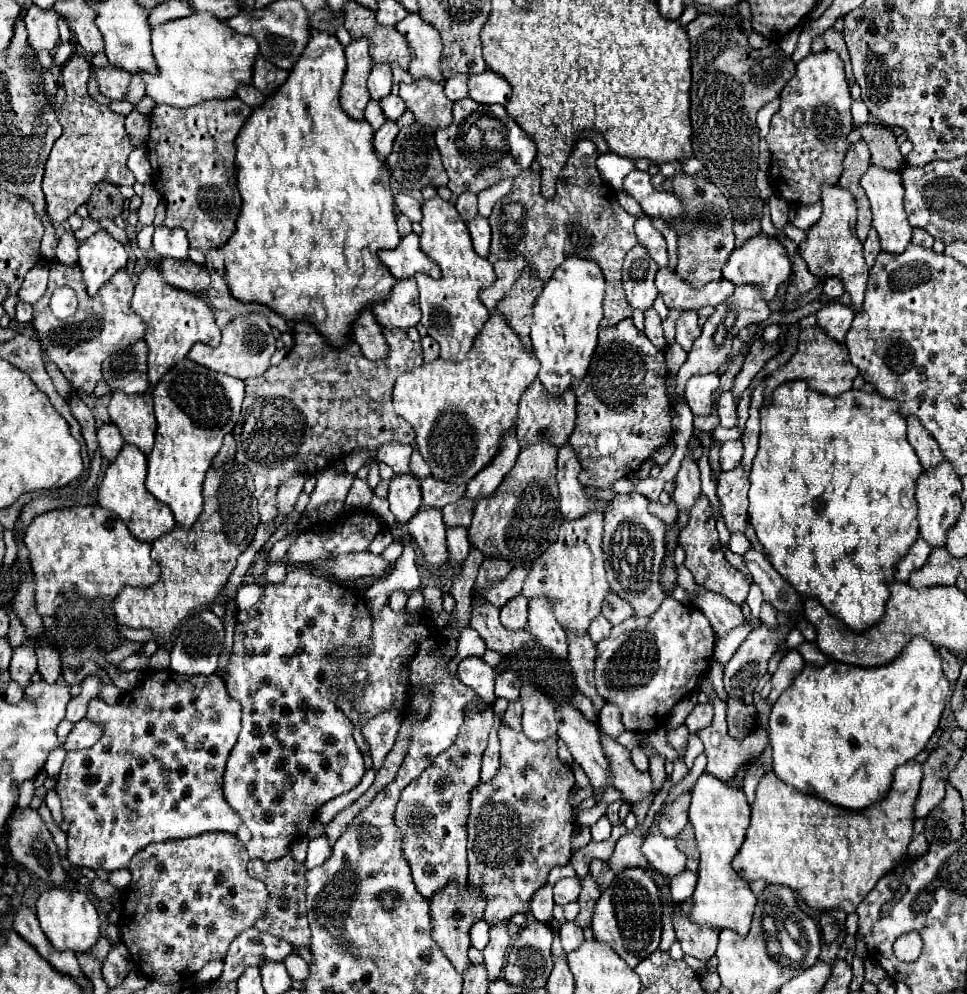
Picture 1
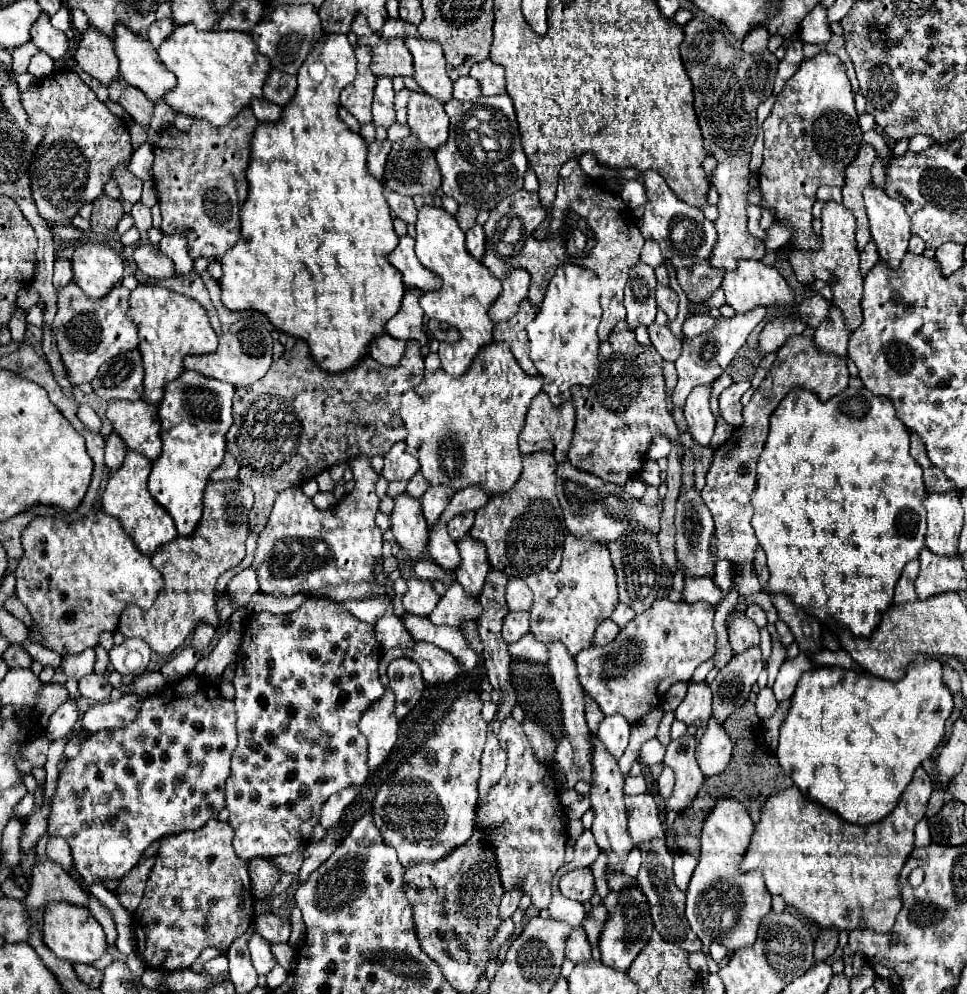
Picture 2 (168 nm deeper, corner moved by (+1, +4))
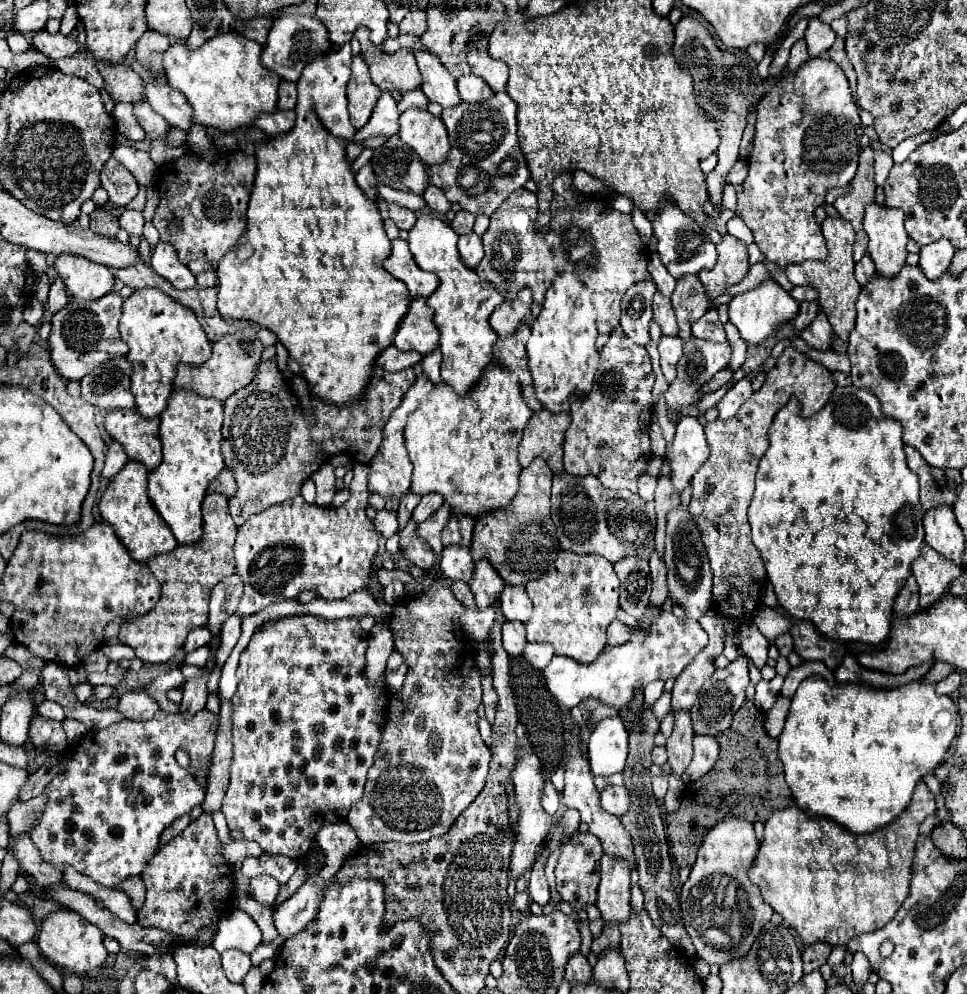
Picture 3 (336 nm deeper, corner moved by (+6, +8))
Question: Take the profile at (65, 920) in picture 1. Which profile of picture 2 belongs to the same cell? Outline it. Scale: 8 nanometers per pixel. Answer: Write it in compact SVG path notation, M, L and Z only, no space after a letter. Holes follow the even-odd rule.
M55 901L55 905L47 905L43 921L45 921L43 941L55 955L59 955L59 959L67 959L73 963L93 963L107 949L103 927L95 921L95 917L87 907L67 905L67 901L61 901L61 903Z

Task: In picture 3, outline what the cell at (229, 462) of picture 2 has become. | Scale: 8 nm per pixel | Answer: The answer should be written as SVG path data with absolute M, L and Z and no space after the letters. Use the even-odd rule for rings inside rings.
M222 469L222 473L214 479L214 483L210 485L210 489L208 489L208 493L222 493L222 495L226 495L228 499L236 493L236 481L234 481L234 475L232 475L232 471L230 469Z

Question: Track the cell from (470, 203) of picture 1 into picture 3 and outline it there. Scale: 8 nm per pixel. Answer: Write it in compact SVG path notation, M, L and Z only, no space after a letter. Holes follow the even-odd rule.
M458 211L454 221L450 223L452 229L458 233L458 235L468 235L472 233L472 227L474 227L474 215L472 213L466 213L466 211Z

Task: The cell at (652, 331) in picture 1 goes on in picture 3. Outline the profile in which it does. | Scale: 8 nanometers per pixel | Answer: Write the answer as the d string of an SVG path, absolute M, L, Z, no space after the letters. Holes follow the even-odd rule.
M662 335L662 339L660 339L660 345L658 345L660 365L662 365L662 373L668 379L668 383L672 383L676 379L676 363L682 357L682 345L684 345L684 341L680 337Z

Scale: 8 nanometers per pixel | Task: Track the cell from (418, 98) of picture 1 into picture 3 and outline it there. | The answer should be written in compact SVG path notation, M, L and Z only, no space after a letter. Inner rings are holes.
M410 109L400 115L400 139L418 153L424 165L442 165L450 143L442 119L422 109Z

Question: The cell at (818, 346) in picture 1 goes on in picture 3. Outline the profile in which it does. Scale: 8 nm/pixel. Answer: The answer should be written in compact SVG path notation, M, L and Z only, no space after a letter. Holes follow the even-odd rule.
M786 347L778 357L776 367L768 371L764 385L752 393L734 419L716 419L704 427L710 455L692 479L692 501L688 511L702 535L702 543L710 559L714 573L712 603L720 615L732 617L738 623L748 623L762 603L762 583L766 581L766 569L758 549L750 539L746 511L754 493L754 475L758 463L768 449L768 429L772 419L792 395L802 405L800 415L810 417L826 405L832 391L832 373L824 365L810 361L794 347Z

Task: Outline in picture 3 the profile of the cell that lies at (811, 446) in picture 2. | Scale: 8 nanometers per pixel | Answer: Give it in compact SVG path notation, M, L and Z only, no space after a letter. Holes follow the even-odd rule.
M838 387L836 397L832 397L822 411L816 415L804 419L800 417L800 405L794 401L794 397L776 413L774 423L770 427L770 447L764 453L758 473L756 473L756 491L748 509L748 519L752 525L752 543L758 547L758 553L764 561L764 567L768 571L768 581L774 587L774 593L778 597L780 607L794 619L808 621L816 627L816 631L832 641L860 641L860 643L870 643L878 645L882 643L892 627L892 605L896 595L900 593L902 585L910 577L910 563L914 557L918 557L920 545L924 543L924 527L922 527L922 517L924 509L919 501L919 480L906 465L904 457L904 441L902 441L902 425L898 421L888 419L880 411L880 401L870 393L868 389L856 389L856 387Z

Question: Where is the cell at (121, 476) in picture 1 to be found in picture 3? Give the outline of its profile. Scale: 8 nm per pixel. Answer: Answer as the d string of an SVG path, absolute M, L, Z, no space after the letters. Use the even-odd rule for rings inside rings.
M130 461L126 463L126 467L114 477L114 481L108 485L108 489L104 491L98 509L102 519L114 527L116 535L120 537L120 541L124 543L124 547L128 549L130 557L134 561L148 561L154 555L160 553L168 553L172 551L178 543L170 531L170 527L164 523L164 519L158 515L158 511L152 507L148 493L146 493L146 485L148 485L148 471L146 467L142 467L142 463Z

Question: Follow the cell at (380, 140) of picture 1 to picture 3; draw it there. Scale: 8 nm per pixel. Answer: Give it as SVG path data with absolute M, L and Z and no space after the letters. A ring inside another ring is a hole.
M370 163L364 165L358 175L356 175L356 185L362 189L362 193L368 197L368 199L376 199L378 191L376 191L376 177L372 173L372 167Z

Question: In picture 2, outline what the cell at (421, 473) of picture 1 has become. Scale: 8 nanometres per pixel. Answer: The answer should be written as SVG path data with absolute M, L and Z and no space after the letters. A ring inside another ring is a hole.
M419 471L419 473L415 473L415 477L411 477L411 481L407 483L407 493L409 495L413 495L413 497L421 497L425 491L427 491L427 487L429 487L429 481L423 477L423 473Z

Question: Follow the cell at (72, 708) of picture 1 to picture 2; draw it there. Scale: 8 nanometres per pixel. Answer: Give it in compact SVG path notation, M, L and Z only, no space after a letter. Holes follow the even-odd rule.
M69 699L67 703L63 703L49 719L49 727L45 731L45 735L53 741L59 737L65 737L71 733L71 729L75 727L75 723L79 721L79 709L75 705L73 699Z

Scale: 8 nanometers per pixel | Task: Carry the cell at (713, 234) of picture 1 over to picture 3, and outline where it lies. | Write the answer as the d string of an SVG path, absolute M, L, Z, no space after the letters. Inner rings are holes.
M688 275L688 277L682 277L678 279L676 283L676 289L672 293L672 307L674 307L674 313L678 317L678 327L680 327L680 337L684 341L690 341L692 339L692 331L690 331L690 325L694 321L698 321L708 309L708 297L702 289L702 283L696 275Z

